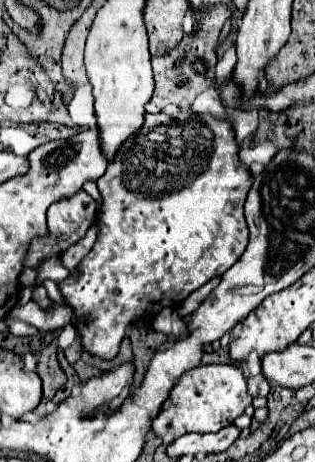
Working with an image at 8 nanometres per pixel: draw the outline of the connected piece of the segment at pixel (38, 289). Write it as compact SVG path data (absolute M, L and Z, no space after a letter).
M39 284L33 288L33 300L43 308L43 310L49 310L53 306L53 300L47 296L47 290Z

